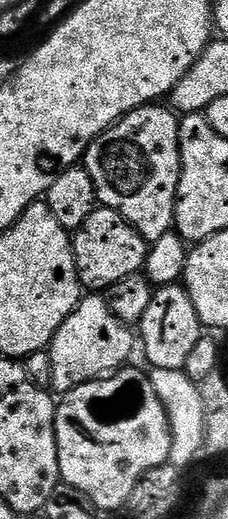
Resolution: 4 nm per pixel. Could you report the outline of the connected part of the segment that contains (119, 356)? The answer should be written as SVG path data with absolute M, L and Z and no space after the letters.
M85 295L70 318L58 326L46 349L52 371L51 391L67 394L86 382L119 372L131 361L128 359L132 356L132 340L134 344L133 329L115 316L103 295Z

